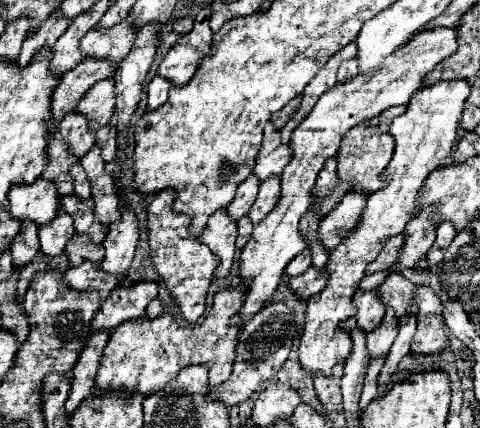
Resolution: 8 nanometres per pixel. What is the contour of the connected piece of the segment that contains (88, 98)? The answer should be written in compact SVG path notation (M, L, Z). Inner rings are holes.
M112 79L98 81L88 89L88 93L80 99L76 113L84 115L88 121L96 121L100 127L108 125L114 113L114 85Z

